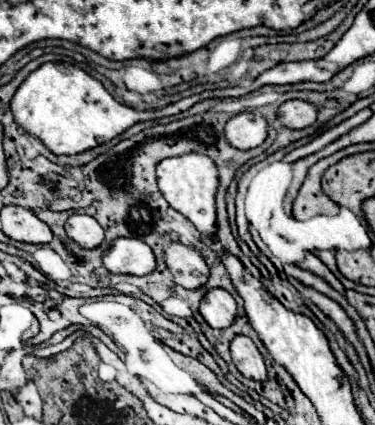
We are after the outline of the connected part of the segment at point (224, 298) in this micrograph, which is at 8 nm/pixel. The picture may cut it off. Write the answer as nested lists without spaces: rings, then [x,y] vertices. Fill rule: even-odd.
[[[210,289],[200,301],[200,315],[214,329],[230,327],[236,319],[236,301],[224,289]]]

